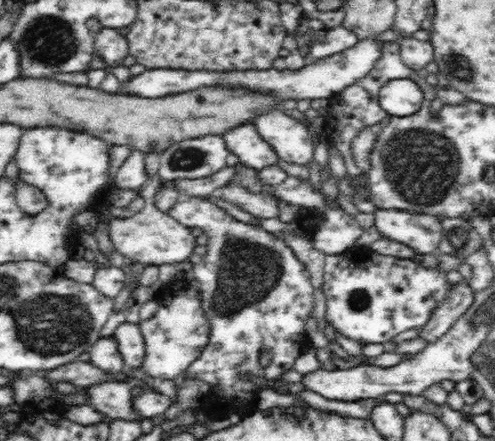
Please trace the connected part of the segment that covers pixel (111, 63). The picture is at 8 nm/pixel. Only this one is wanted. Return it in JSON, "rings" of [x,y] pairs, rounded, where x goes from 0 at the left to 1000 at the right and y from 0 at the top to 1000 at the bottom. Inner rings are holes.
{"rings":[[[208,59],[200,73],[186,75],[182,122],[192,136],[216,145],[220,154],[248,150],[248,132],[261,122],[259,82],[236,63]]]}

